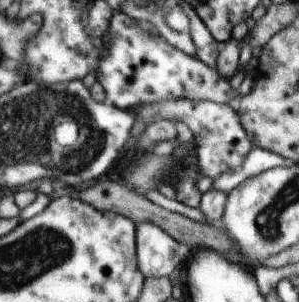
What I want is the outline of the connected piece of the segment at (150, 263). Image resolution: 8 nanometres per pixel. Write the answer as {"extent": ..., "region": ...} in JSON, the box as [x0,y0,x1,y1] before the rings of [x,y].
{"extent":[136,223,190,279],"region":[[[141,223],[136,239],[137,263],[144,279],[169,277],[190,250],[157,224]]]}

